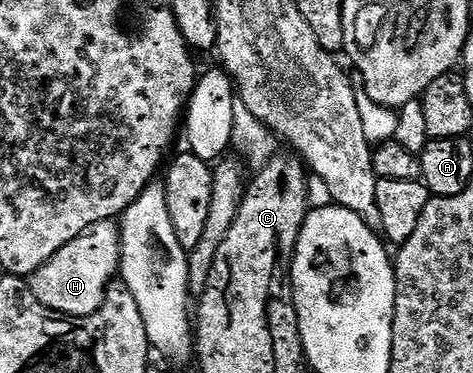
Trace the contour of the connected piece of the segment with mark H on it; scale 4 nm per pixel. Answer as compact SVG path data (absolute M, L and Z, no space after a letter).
M114 221L98 222L87 233L77 236L57 256L50 258L45 265L30 275L29 285L33 296L45 308L56 314L66 314L68 318L89 316L101 308L107 295L107 288L116 281L119 262L122 260L123 240L121 230Z

